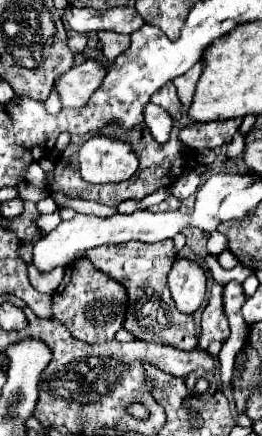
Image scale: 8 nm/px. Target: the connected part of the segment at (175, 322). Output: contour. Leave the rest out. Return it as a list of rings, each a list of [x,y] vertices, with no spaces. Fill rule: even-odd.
[[[125,242],[125,244],[113,244],[113,246],[99,246],[93,250],[85,250],[85,254],[77,254],[77,258],[87,258],[91,264],[117,280],[125,286],[129,294],[129,308],[125,312],[123,328],[135,336],[135,340],[143,342],[155,342],[173,346],[179,350],[195,350],[197,348],[197,336],[195,336],[195,322],[193,316],[181,314],[175,310],[169,286],[167,286],[167,274],[177,260],[179,252],[175,250],[173,242],[157,242],[157,244],[145,244],[145,242]]]

